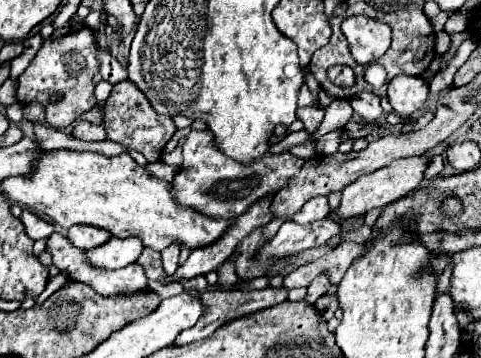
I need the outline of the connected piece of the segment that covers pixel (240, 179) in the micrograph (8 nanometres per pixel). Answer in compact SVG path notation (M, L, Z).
M191 130L183 144L183 166L175 174L171 182L171 194L177 204L185 208L193 208L195 212L211 218L235 218L243 214L253 202L263 198L265 194L277 192L287 186L289 178L293 178L305 160L285 152L263 158L243 166L235 160L221 154L213 144L213 134L209 130Z

